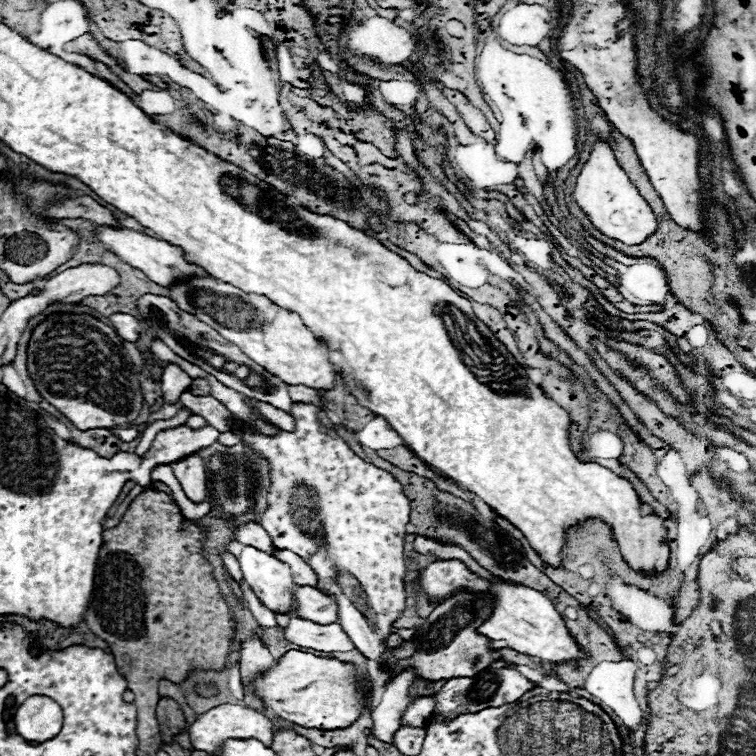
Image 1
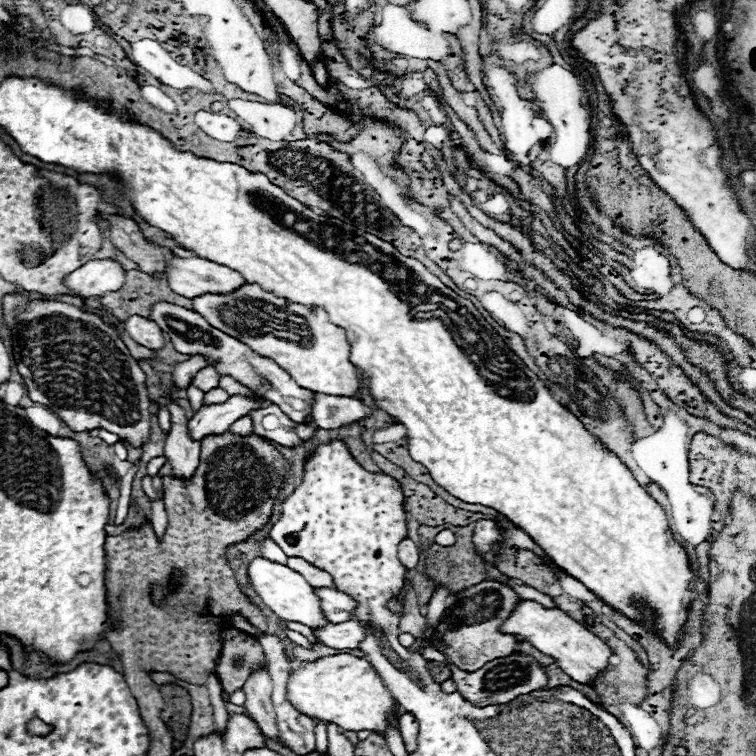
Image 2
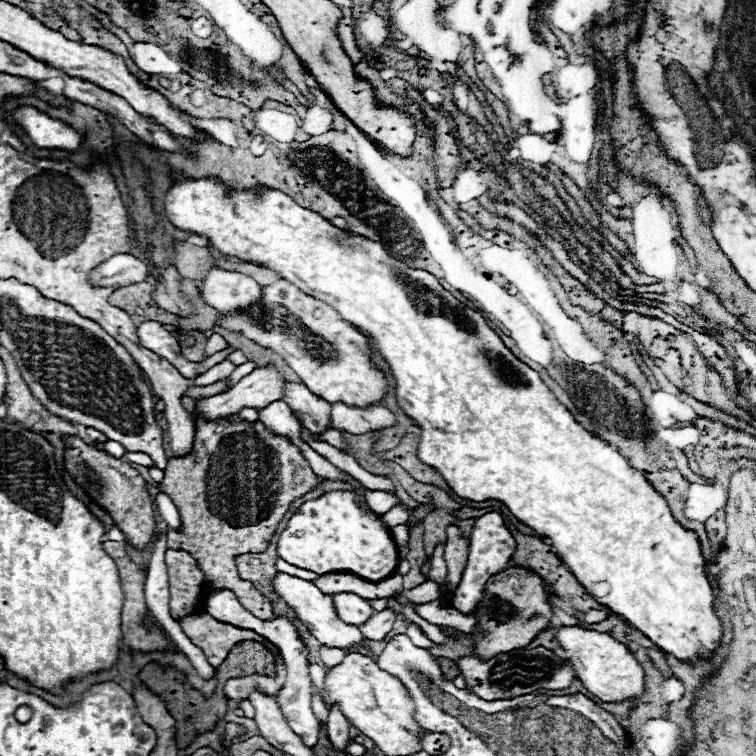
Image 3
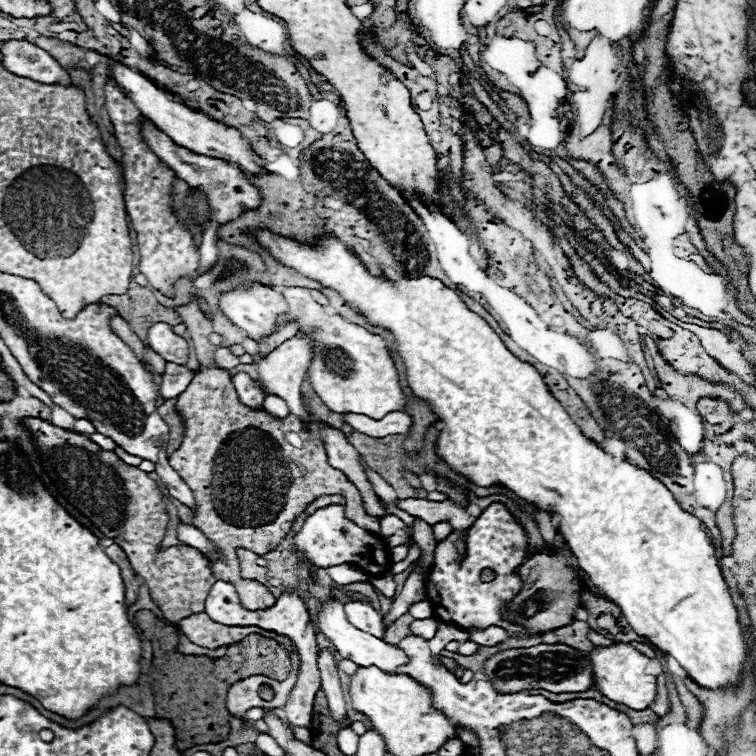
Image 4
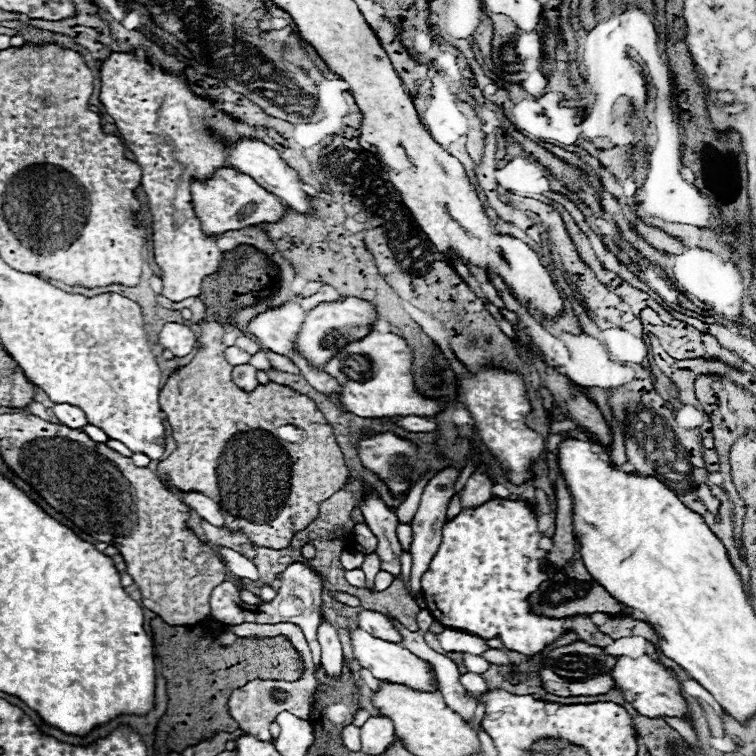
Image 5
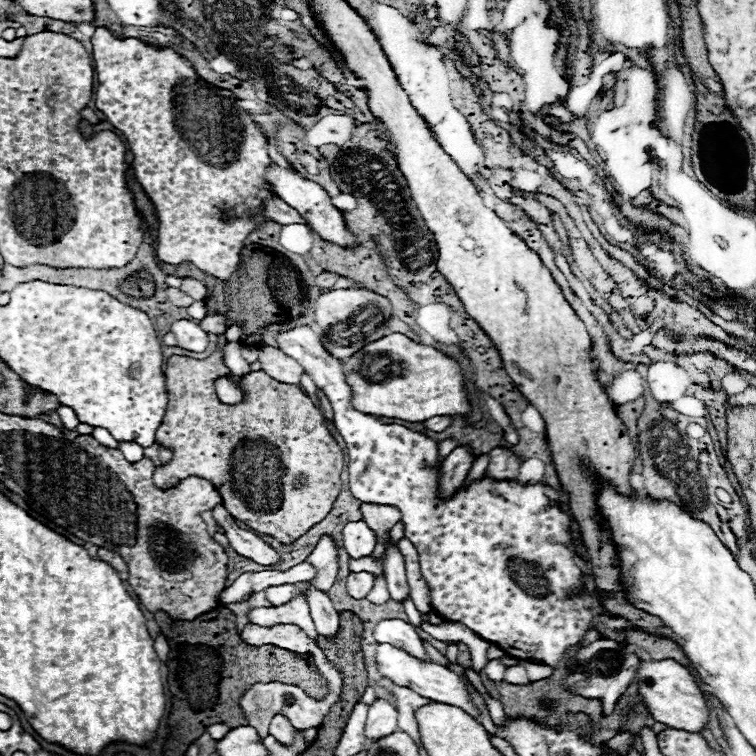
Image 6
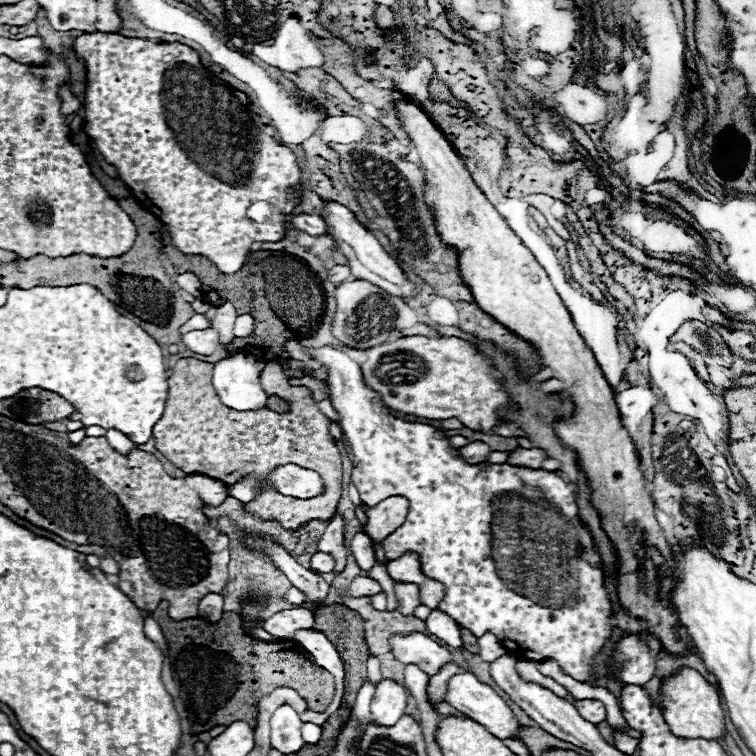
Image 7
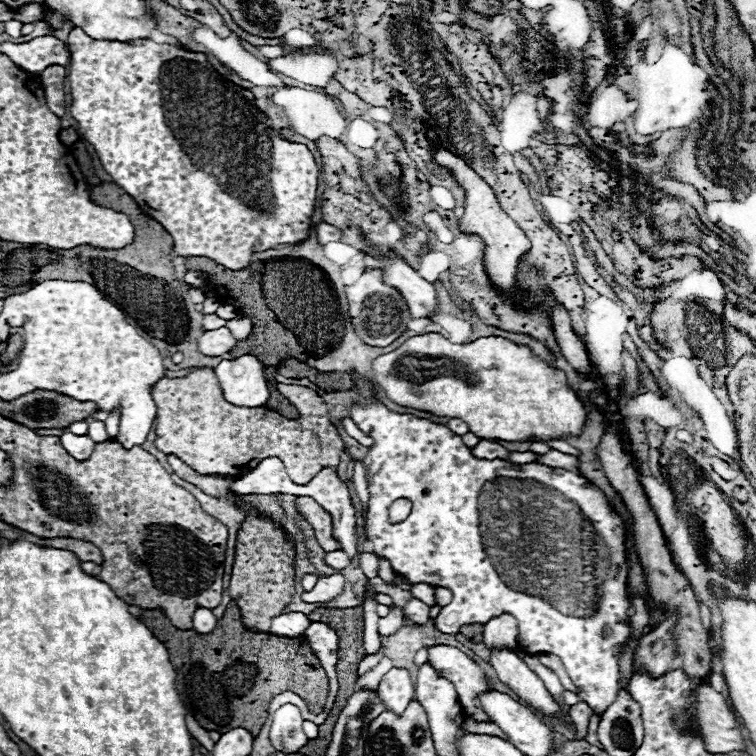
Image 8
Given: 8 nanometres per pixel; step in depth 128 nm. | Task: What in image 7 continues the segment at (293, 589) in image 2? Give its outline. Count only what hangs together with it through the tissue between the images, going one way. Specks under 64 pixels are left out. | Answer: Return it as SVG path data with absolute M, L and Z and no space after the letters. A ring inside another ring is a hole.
M470 672L454 674L446 686L446 698L458 712L472 716L478 724L488 728L498 738L516 736L518 720L506 702L486 684L478 682Z

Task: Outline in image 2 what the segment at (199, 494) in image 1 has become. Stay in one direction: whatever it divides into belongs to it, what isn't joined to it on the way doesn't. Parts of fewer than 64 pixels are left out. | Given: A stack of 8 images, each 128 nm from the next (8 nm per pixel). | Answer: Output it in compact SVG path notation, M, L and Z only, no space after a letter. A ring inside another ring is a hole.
M168 404L168 410L172 414L172 430L164 444L164 456L168 458L174 476L190 480L200 464L200 442L190 440L186 430L188 418L184 416L184 410L176 404Z

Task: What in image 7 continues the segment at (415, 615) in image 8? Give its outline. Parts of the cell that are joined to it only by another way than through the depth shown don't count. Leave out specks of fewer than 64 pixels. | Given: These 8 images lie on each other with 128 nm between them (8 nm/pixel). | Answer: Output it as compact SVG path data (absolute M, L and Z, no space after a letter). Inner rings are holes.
M394 582L394 594L396 594L398 610L400 610L404 616L414 614L414 608L420 606L420 600L418 600L418 586L416 586L416 584Z

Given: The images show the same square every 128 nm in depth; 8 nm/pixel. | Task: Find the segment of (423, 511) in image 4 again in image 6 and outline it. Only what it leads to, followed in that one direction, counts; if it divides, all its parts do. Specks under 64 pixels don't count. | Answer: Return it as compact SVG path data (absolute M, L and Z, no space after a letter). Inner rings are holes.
M494 448L488 452L488 468L484 472L484 476L492 478L492 480L510 480L518 474L518 460L516 456L508 450L508 448Z

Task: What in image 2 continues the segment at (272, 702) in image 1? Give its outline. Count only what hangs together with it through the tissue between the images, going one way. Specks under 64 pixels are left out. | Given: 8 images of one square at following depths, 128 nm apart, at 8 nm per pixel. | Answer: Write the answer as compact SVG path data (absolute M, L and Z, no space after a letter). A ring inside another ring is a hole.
M350 654L302 662L302 666L294 668L288 678L286 698L300 714L306 714L312 720L332 722L342 730L374 730L378 734L384 734L384 716L396 702L368 660Z

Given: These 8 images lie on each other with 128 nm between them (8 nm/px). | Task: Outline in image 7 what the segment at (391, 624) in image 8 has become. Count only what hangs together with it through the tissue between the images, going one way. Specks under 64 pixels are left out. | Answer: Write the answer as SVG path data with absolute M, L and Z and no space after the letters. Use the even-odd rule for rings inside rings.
M388 558L384 560L384 562L374 562L374 566L372 566L372 570L370 572L362 572L364 576L370 576L370 578L374 578L380 586L382 586L382 590L386 592L386 598L388 598L388 610L396 610L396 598L394 598L394 582L392 582L392 578L388 576L388 572L386 572L386 566L388 566Z

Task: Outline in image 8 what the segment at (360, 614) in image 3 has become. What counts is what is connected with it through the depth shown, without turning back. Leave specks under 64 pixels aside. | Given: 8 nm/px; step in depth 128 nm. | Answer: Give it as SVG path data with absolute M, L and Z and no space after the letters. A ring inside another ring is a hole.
M438 644L438 646L426 646L426 650L428 650L428 662L440 672L440 676L446 676L456 686L462 710L468 716L476 718L478 722L488 722L476 698L480 692L488 690L482 668L474 660L470 660L464 652L452 646Z

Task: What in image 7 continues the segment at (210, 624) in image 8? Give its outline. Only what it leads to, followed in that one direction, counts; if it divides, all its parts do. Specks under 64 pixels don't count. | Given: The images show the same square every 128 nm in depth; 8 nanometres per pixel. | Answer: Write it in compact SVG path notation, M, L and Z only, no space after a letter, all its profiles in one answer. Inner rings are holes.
M222 594L204 596L200 602L200 618L206 618L210 622L218 622L222 618L222 606L224 606Z

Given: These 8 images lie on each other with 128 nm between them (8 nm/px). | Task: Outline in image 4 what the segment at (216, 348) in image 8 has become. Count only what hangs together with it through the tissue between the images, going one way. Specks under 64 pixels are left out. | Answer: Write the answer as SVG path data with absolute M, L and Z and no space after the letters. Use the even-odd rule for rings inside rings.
M158 322L148 330L148 346L166 362L184 366L188 362L188 342L172 332L172 326Z

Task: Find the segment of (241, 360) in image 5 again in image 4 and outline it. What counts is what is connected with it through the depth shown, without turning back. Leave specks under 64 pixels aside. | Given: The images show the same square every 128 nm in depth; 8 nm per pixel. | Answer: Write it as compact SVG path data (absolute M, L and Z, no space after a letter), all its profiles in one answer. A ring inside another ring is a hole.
M218 348L218 350L214 352L214 364L216 364L218 368L230 370L230 368L238 366L240 362L238 362L238 356L232 356L232 352L230 352L228 348Z

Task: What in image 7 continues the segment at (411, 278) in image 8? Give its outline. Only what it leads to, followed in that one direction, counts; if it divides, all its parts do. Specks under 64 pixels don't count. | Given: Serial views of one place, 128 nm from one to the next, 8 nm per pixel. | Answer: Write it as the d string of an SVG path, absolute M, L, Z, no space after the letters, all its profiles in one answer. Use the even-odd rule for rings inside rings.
M322 200L322 210L324 210L324 222L328 228L328 236L332 236L336 240L338 250L348 258L350 262L350 276L354 280L368 280L380 288L384 288L386 292L398 296L398 298L406 298L410 294L414 294L414 284L406 280L404 272L400 270L400 266L396 264L394 258L390 258L388 252L384 252L384 248L380 246L380 242L356 220L356 216L342 204L338 202L324 202Z

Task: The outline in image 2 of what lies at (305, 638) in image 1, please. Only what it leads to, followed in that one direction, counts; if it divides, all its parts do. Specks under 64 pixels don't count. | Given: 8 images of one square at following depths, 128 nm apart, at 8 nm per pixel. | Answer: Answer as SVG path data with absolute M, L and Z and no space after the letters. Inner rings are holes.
M348 620L342 624L326 624L324 628L314 628L314 634L322 646L334 650L344 650L344 648L352 650L364 638L364 628L356 620Z

